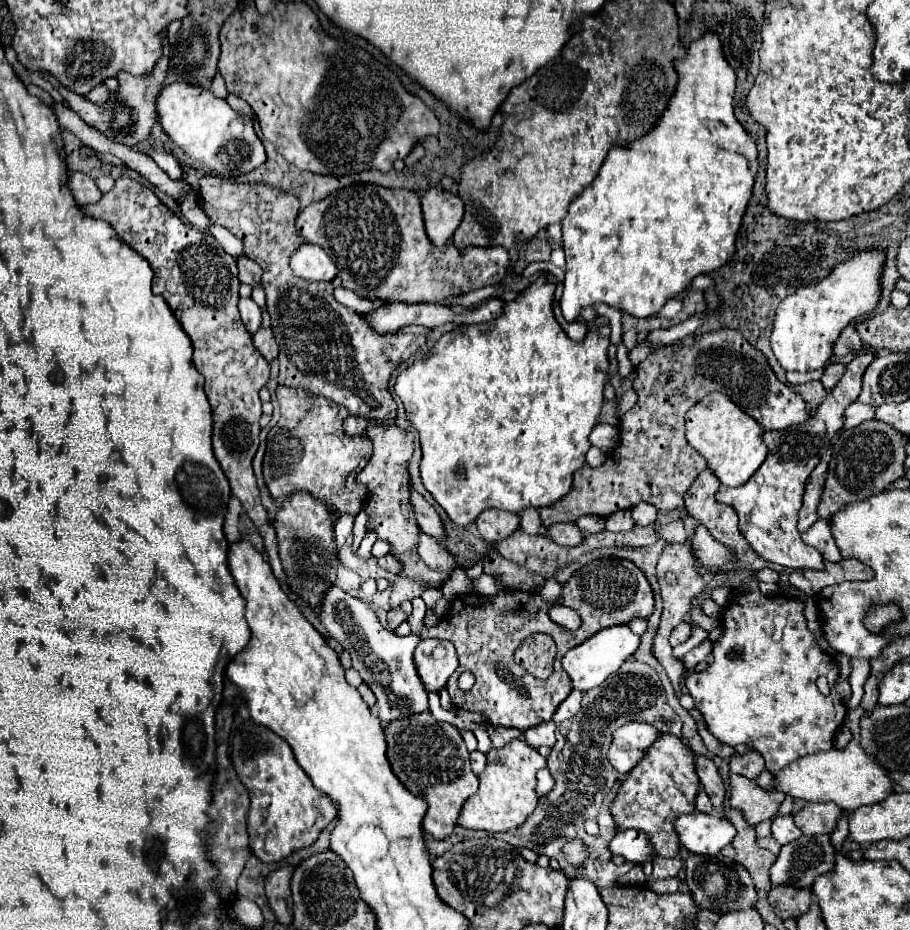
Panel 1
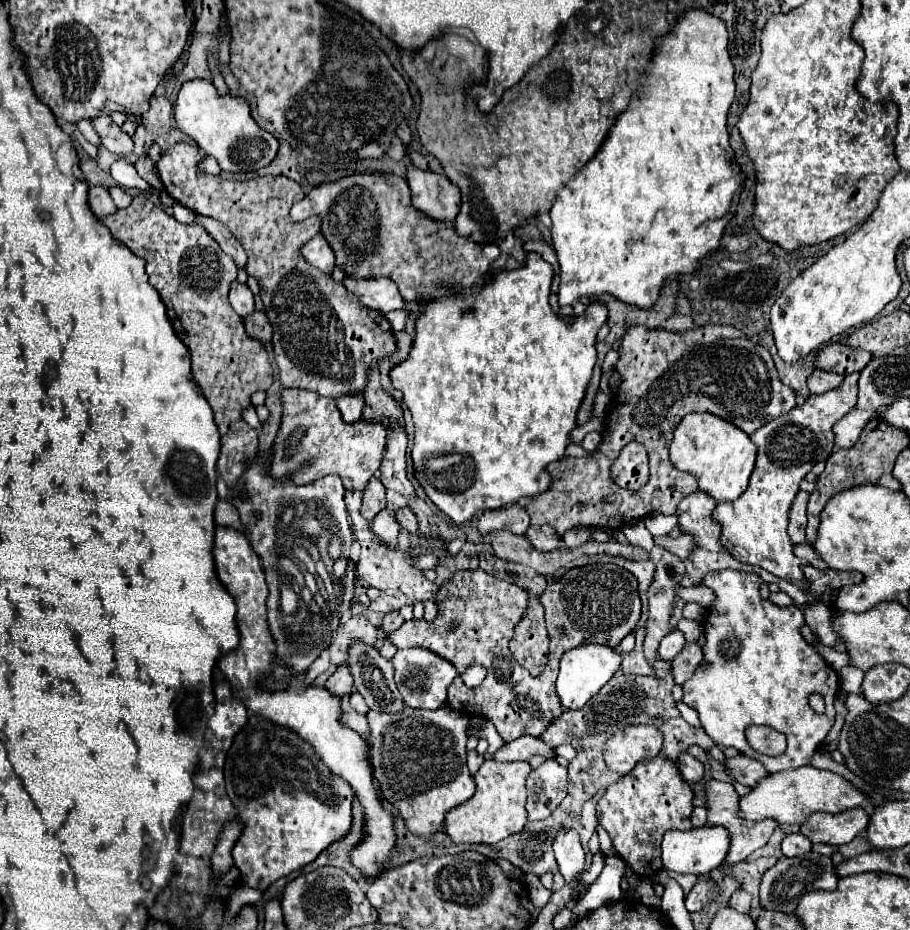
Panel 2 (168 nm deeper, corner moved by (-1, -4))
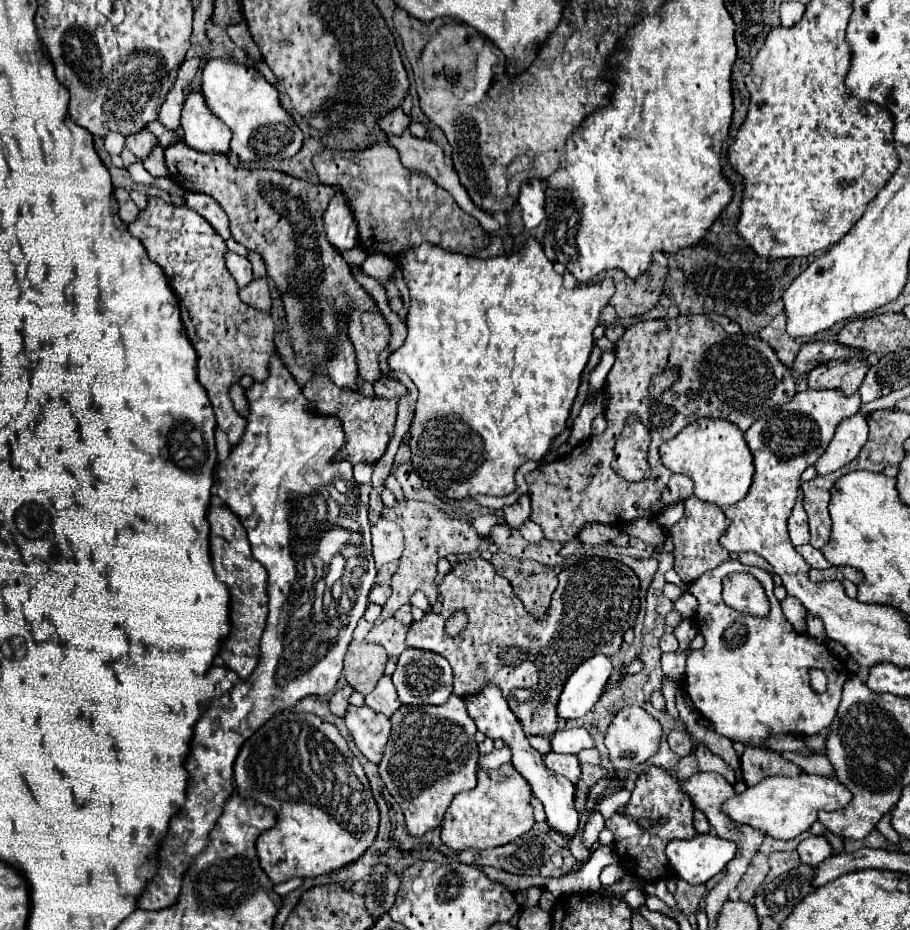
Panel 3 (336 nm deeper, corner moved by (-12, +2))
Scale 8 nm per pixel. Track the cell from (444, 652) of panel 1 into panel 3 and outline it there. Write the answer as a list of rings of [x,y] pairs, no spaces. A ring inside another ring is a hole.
[[[405,649],[399,655],[393,683],[401,703],[405,705],[443,705],[443,701],[447,701],[447,697],[453,693],[453,669],[441,655],[423,649]]]

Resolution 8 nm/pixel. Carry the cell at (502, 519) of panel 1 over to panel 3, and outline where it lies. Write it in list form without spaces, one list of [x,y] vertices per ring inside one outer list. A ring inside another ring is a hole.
[[[521,495],[519,501],[515,505],[509,505],[509,507],[503,507],[503,517],[507,521],[507,525],[511,527],[519,527],[523,525],[531,515],[531,499],[529,495]]]

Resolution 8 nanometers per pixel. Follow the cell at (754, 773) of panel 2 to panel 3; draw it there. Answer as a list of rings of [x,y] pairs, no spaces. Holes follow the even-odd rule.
[[[747,747],[745,753],[741,755],[741,771],[743,779],[749,787],[757,785],[761,779],[769,775],[787,775],[787,777],[797,777],[801,769],[783,759],[781,753],[771,751],[771,749],[761,749],[761,747]]]

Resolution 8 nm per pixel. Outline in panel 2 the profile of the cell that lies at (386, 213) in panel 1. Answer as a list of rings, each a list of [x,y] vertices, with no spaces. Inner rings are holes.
[[[358,173],[348,175],[332,183],[316,185],[302,201],[298,201],[290,215],[294,221],[318,215],[322,219],[322,235],[328,239],[336,253],[336,265],[346,271],[346,275],[354,279],[372,279],[372,277],[390,277],[404,299],[430,299],[450,289],[470,287],[484,281],[490,271],[492,261],[500,255],[498,245],[480,245],[470,237],[462,237],[456,233],[454,223],[434,221],[428,215],[416,211],[410,203],[410,191],[404,177],[392,173]]]

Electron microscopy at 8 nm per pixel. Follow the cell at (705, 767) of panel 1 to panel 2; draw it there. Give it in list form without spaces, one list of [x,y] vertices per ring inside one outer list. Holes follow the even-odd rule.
[[[682,753],[680,757],[678,757],[678,771],[680,771],[680,775],[688,781],[700,781],[702,779],[702,775],[704,775],[704,765],[700,763],[700,761],[696,761],[692,755],[688,755],[688,753]]]

